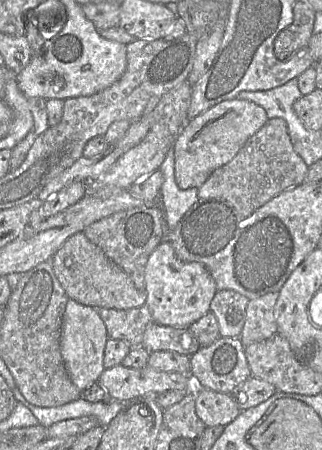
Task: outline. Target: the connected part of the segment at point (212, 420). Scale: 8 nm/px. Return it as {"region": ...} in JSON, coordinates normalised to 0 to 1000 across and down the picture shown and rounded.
{"region":[[[606,860],[606,911],[640,949],[702,947],[748,916],[717,876]]]}

